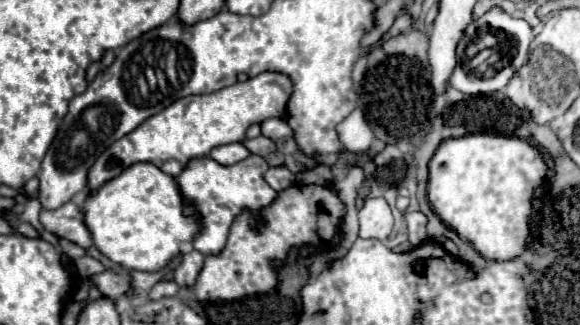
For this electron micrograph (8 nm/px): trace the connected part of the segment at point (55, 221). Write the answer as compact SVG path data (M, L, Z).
M73 201L61 205L55 211L43 209L39 215L39 221L49 233L53 233L59 239L67 239L83 249L93 245L91 235L83 223L83 213L81 213L79 205L73 205Z

